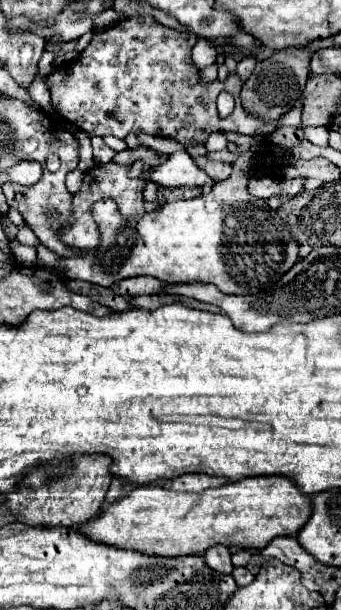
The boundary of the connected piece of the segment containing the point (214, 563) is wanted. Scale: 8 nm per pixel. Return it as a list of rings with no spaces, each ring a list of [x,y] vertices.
[[[216,544],[216,546],[212,546],[204,552],[204,558],[210,564],[210,568],[216,570],[216,572],[222,572],[222,574],[230,574],[232,568],[234,568],[230,556],[232,556],[230,548],[224,546],[224,544]]]

